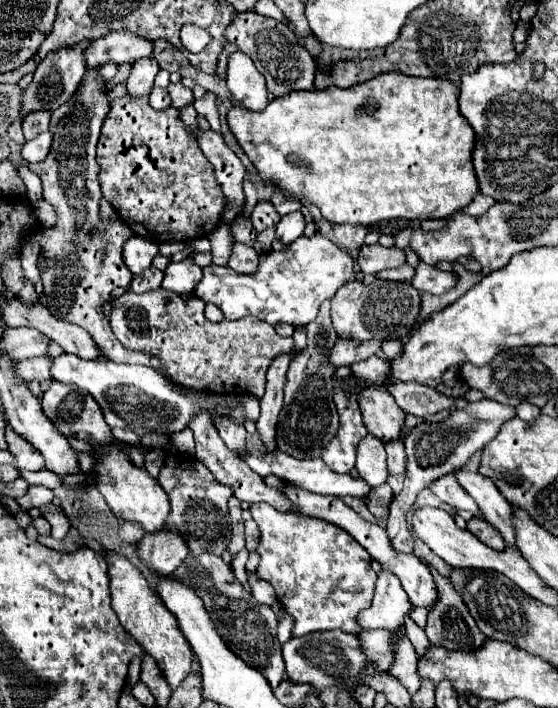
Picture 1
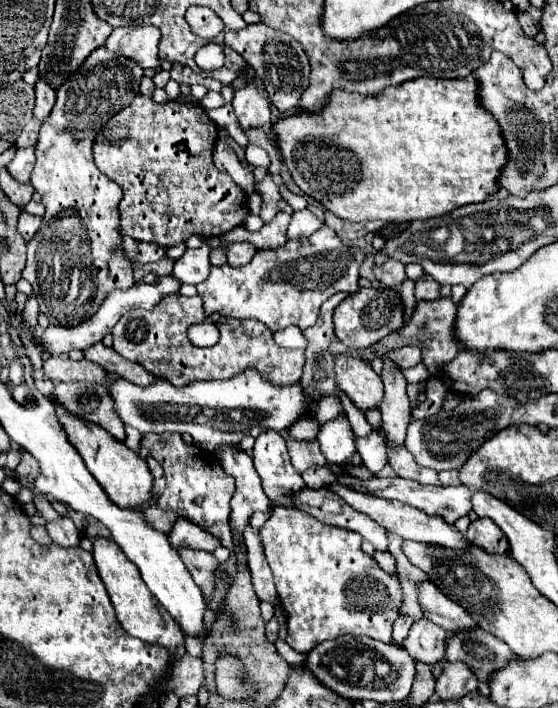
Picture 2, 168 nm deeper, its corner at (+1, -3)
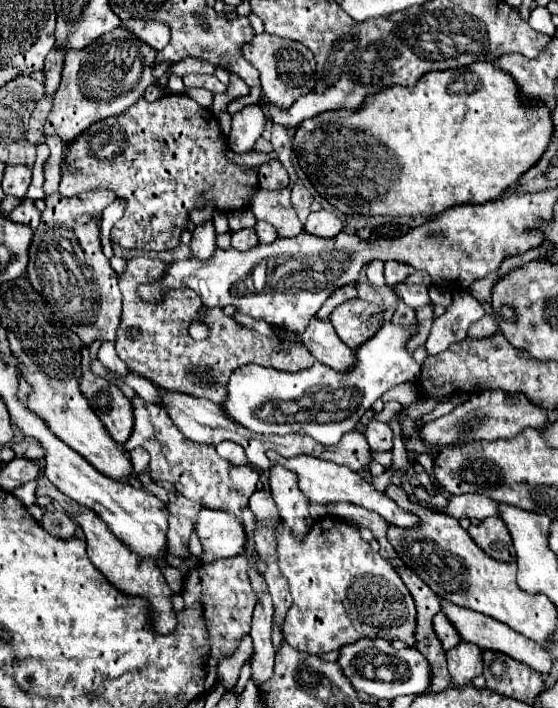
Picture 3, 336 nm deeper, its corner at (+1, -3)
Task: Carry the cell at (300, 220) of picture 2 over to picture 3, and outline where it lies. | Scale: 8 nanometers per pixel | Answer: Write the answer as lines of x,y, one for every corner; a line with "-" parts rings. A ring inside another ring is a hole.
325,209
311,213
305,223
305,231
317,237
335,237
337,233
341,233
341,229
343,229
341,219

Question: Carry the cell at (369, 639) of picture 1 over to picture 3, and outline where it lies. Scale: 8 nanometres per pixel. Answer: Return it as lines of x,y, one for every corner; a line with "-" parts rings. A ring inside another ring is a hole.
437,613
435,615
433,629
435,629
435,633
441,639
445,649
451,649
451,647
455,647
461,641
461,637
457,635
457,629
451,625
451,621
445,617
445,613

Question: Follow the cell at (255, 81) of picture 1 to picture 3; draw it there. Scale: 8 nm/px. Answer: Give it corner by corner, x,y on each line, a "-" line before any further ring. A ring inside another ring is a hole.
247,105
233,115
233,127
227,135
229,149
233,153
247,153
255,147
261,131
265,127
265,115
259,105

